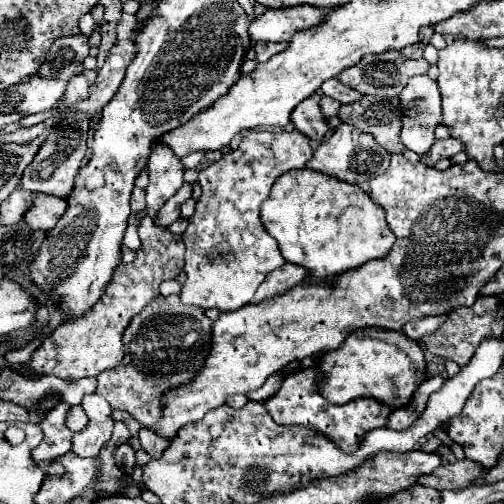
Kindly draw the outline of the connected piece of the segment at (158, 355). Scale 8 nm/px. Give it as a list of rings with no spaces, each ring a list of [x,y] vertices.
[[[158,295],[124,331],[124,359],[120,367],[102,371],[96,393],[106,397],[112,409],[132,413],[142,427],[152,427],[160,419],[162,401],[160,395],[166,389],[188,383],[204,365],[210,351],[212,321],[200,307],[188,307],[180,303],[178,295]]]

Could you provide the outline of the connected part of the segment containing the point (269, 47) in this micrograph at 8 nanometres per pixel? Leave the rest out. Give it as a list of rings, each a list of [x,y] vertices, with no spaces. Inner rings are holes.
[[[260,41],[260,43],[254,45],[254,49],[256,49],[256,61],[264,63],[264,61],[268,61],[272,55],[284,51],[286,47],[288,47],[288,43],[262,43],[262,41]]]

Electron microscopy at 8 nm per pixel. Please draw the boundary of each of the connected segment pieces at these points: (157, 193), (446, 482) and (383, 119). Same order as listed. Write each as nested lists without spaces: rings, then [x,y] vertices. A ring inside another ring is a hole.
[[[156,143],[150,159],[148,159],[148,175],[150,185],[146,189],[146,203],[152,209],[160,209],[184,183],[184,165],[176,155],[172,155],[170,147]]]
[[[462,459],[462,461],[456,461],[456,463],[440,465],[430,475],[424,475],[424,479],[420,479],[420,485],[432,487],[436,491],[464,489],[464,487],[476,483],[476,479],[482,477],[482,471],[484,471],[482,465],[472,463],[470,459]]]
[[[362,97],[356,103],[342,105],[338,111],[340,121],[352,123],[360,131],[372,133],[376,143],[388,153],[402,153],[404,145],[400,141],[400,101],[398,97],[378,99]]]

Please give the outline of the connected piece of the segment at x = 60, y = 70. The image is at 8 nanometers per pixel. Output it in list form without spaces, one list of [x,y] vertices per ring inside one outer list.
[[[68,35],[54,41],[44,63],[40,65],[36,75],[44,75],[44,79],[64,79],[70,81],[74,75],[84,71],[84,59],[88,57],[88,37]]]

